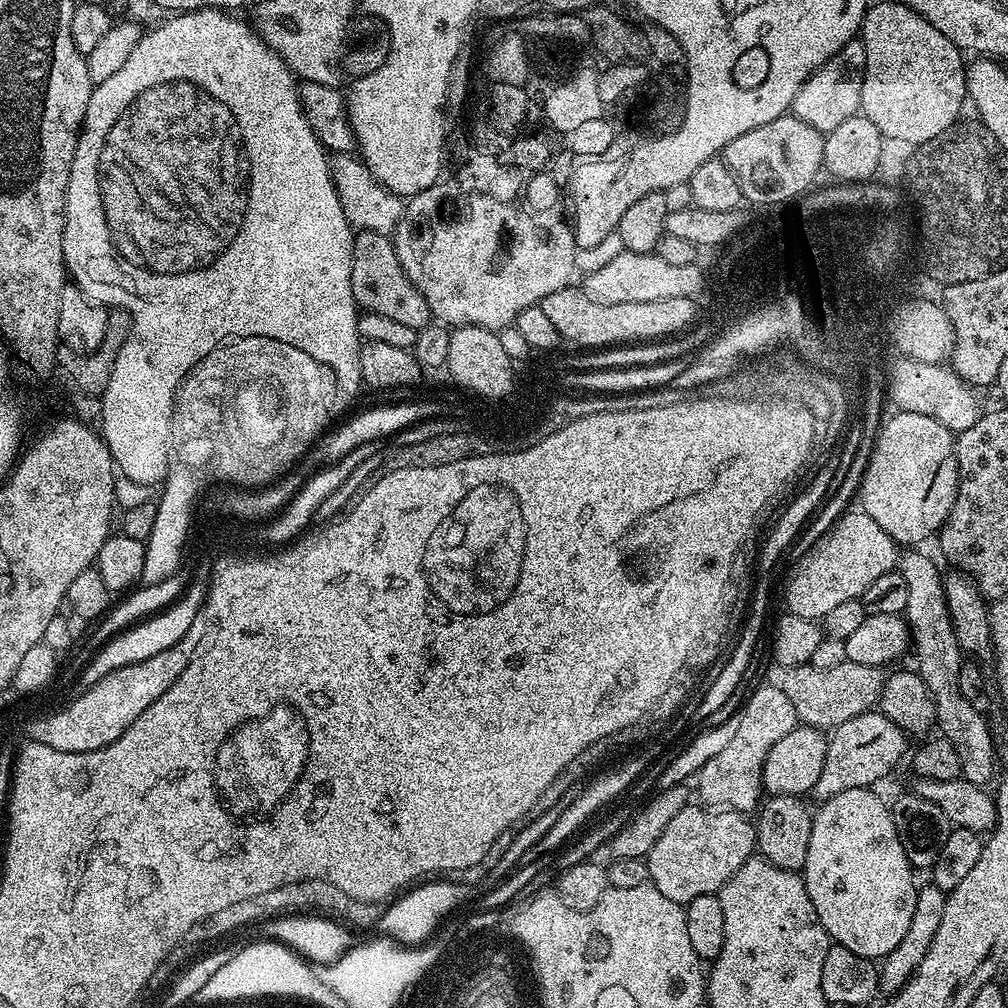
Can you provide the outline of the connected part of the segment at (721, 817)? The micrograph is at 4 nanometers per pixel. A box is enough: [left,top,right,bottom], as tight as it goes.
[646,807,758,906]

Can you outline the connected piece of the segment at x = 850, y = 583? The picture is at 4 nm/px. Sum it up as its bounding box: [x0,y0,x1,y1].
[784,510,898,621]

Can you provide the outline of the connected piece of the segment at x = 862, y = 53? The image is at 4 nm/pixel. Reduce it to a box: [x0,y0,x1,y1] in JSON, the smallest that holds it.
[790,39,866,134]

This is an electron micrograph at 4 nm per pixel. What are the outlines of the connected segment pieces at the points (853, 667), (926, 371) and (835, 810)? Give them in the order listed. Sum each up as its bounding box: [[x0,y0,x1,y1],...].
[[782,662,886,730],[890,358,982,434],[802,786,918,958]]

